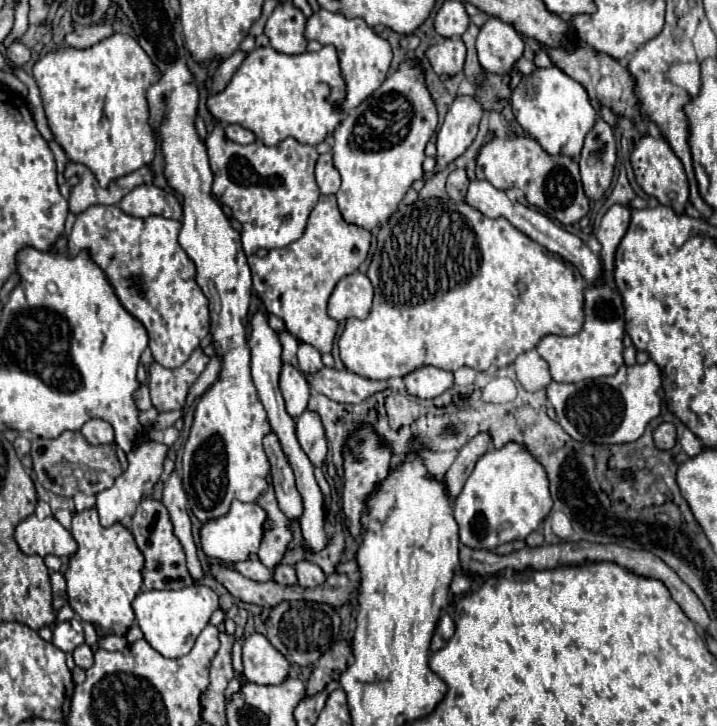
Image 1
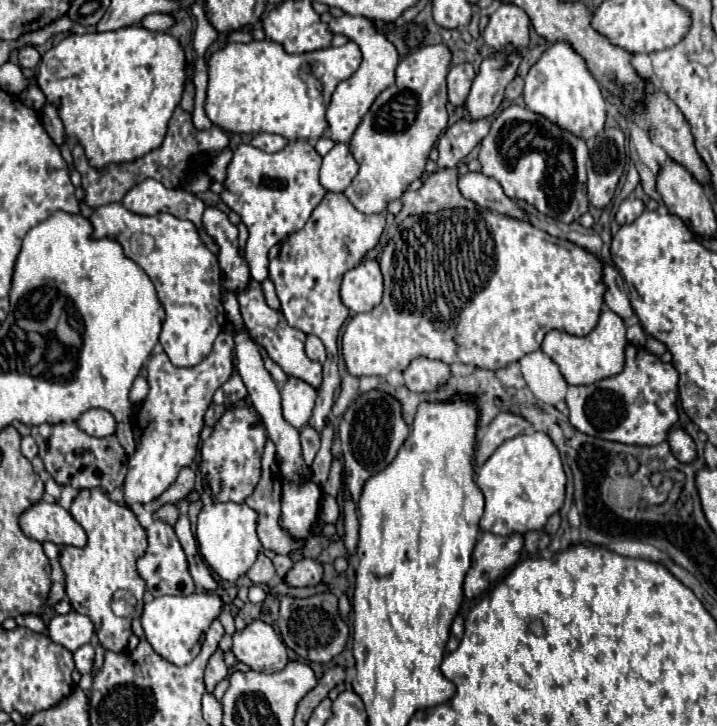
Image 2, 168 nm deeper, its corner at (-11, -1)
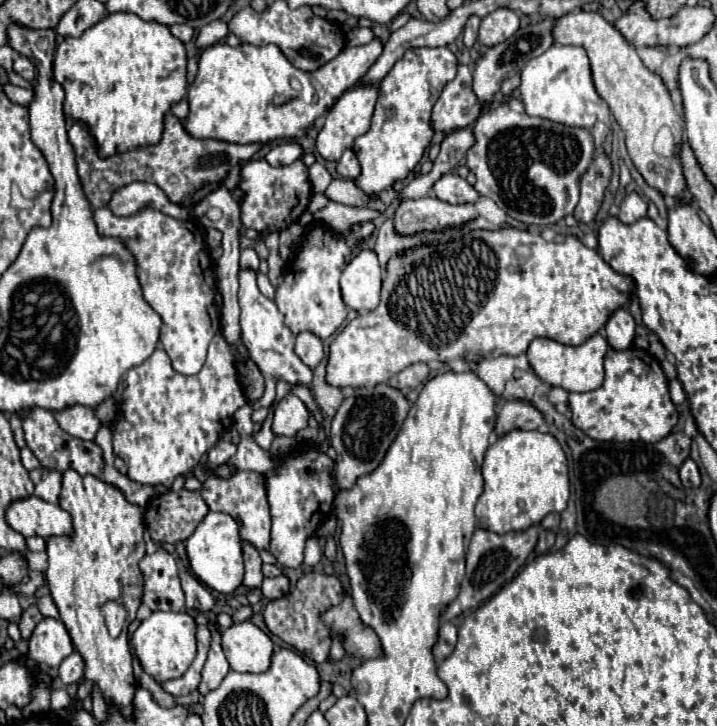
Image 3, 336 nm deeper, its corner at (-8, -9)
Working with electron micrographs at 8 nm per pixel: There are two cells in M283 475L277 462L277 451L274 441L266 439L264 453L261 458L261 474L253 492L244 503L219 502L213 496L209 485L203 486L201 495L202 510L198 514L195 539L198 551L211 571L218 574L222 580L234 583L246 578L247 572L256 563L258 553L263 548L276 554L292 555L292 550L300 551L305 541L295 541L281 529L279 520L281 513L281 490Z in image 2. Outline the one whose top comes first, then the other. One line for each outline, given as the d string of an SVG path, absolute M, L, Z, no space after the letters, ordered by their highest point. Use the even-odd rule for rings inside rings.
M269 437L266 439L264 446L264 453L261 458L261 474L260 479L257 479L257 484L253 487L253 492L244 500L250 508L257 514L256 520L256 532L257 538L261 542L262 549L271 550L276 554L292 555L292 550L300 551L305 545L305 541L295 541L289 537L289 534L285 533L281 529L279 520L281 513L281 490L282 490L283 475L280 472L279 463L277 462L277 451L274 441Z
M209 485L203 486L201 495L202 510L198 514L195 539L198 551L211 571L218 574L222 580L234 583L246 578L247 572L256 563L262 546L256 532L257 514L247 504L235 502L219 502L213 496Z

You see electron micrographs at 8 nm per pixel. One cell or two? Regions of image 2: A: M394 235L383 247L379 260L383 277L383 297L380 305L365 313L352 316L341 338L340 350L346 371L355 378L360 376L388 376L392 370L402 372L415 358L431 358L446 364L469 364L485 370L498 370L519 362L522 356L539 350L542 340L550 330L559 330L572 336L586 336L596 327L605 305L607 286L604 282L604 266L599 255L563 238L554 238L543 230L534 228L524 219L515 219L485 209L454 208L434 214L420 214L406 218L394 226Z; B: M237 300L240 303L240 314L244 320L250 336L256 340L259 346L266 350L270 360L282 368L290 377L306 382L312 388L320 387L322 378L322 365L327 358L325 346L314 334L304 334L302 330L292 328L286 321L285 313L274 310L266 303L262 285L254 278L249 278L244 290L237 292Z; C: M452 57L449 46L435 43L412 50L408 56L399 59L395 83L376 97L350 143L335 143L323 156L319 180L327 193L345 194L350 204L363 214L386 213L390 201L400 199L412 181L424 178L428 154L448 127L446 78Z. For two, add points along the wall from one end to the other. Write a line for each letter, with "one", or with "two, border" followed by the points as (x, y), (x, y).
A: one
B: two, border (307, 335), (304, 340), (304, 352), (320, 365)
C: two, border (349, 143), (348, 147), (358, 164), (358, 171), (343, 192)

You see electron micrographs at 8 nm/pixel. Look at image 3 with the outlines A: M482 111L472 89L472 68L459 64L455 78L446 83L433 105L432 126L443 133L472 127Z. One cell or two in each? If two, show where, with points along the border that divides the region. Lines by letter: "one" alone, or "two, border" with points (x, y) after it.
A: one

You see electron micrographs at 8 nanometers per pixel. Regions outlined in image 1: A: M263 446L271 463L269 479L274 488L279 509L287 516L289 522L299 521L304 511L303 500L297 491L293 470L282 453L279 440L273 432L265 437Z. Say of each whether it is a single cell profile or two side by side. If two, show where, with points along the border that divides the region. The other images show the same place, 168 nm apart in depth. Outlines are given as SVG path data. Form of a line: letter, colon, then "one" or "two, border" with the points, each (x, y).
A: one

